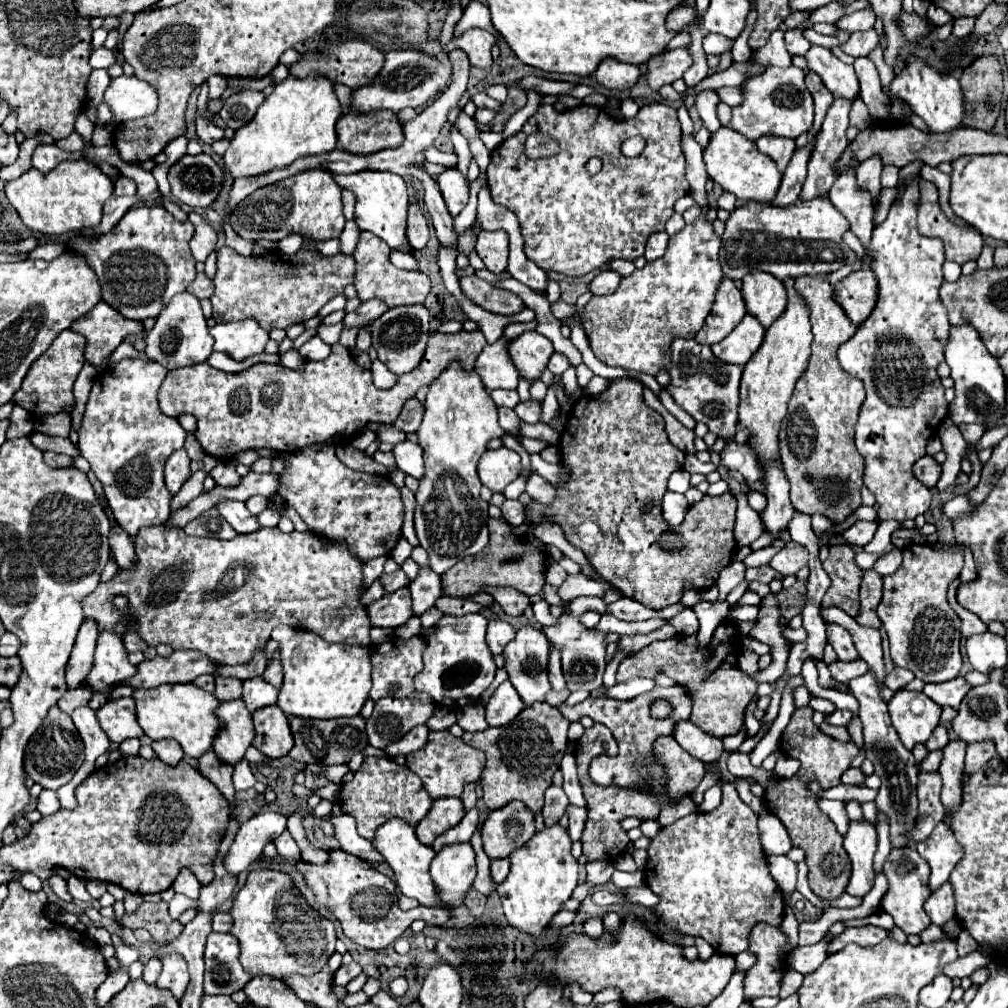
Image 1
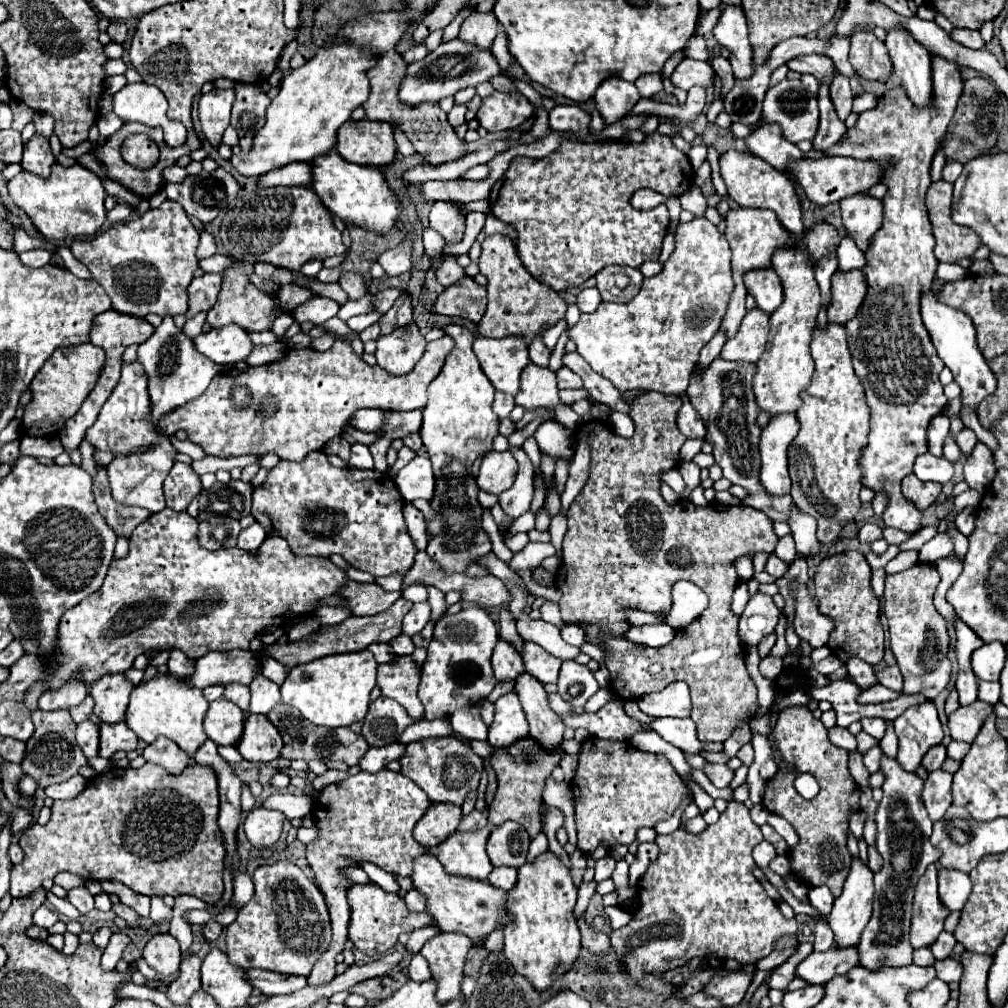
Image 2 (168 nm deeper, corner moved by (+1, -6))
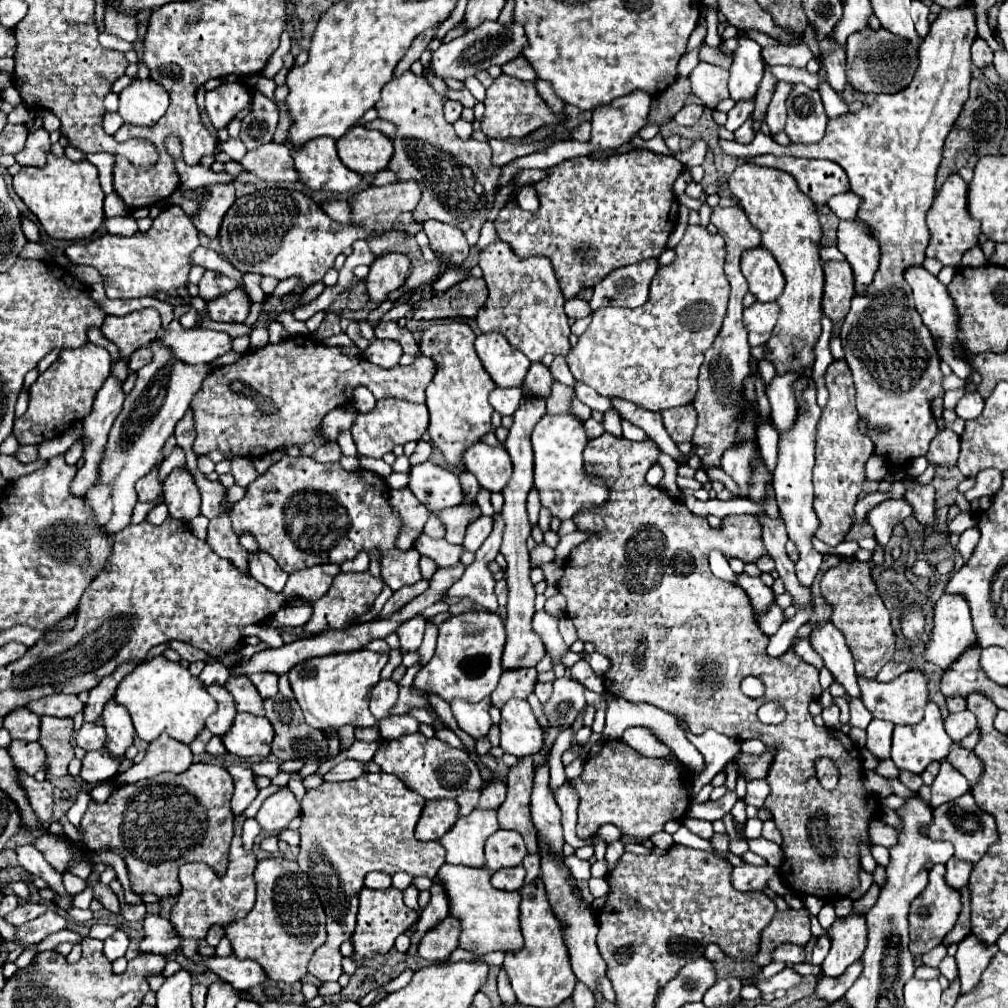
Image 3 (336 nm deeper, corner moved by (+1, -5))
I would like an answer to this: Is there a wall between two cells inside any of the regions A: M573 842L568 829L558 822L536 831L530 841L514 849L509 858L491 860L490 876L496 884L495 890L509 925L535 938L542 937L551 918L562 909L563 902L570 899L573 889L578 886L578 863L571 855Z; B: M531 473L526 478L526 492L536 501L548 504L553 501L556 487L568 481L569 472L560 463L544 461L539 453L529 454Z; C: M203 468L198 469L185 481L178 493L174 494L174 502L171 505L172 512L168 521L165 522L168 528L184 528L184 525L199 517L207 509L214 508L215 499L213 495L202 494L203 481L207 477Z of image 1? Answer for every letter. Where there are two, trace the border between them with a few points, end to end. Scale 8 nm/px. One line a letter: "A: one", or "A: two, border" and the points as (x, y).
A: two, border (509, 858), (509, 870), (505, 878), (496, 884)
B: two, border (531, 472), (540, 474), (555, 488)
C: two, border (202, 494), (187, 502), (172, 511)

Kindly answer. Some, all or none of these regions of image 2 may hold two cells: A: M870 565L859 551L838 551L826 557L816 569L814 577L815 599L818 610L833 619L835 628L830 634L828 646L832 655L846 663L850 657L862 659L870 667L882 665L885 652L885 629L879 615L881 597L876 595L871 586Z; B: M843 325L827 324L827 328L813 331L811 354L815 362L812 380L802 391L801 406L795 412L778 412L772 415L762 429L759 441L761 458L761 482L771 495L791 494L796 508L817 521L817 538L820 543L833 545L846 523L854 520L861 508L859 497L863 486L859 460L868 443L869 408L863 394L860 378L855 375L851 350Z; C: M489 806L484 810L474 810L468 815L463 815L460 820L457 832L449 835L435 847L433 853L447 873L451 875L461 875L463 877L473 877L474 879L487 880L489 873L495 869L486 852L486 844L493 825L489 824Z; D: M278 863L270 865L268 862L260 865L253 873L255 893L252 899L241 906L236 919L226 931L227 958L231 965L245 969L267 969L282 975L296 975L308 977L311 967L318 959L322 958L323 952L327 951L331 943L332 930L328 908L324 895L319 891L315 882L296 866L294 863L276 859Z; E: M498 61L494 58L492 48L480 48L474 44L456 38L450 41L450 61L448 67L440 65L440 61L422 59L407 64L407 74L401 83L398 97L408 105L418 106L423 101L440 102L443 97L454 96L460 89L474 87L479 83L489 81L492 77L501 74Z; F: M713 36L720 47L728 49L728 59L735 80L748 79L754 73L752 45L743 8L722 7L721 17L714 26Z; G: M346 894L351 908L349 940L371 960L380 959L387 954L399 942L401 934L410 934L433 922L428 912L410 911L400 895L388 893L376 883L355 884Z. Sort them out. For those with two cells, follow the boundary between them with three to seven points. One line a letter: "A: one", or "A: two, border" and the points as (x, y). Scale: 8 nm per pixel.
A: one
B: two, border (796, 412), (799, 431), (787, 450), (791, 493)
C: two, border (488, 824), (473, 830), (457, 831)
D: one
E: one
F: one
G: one

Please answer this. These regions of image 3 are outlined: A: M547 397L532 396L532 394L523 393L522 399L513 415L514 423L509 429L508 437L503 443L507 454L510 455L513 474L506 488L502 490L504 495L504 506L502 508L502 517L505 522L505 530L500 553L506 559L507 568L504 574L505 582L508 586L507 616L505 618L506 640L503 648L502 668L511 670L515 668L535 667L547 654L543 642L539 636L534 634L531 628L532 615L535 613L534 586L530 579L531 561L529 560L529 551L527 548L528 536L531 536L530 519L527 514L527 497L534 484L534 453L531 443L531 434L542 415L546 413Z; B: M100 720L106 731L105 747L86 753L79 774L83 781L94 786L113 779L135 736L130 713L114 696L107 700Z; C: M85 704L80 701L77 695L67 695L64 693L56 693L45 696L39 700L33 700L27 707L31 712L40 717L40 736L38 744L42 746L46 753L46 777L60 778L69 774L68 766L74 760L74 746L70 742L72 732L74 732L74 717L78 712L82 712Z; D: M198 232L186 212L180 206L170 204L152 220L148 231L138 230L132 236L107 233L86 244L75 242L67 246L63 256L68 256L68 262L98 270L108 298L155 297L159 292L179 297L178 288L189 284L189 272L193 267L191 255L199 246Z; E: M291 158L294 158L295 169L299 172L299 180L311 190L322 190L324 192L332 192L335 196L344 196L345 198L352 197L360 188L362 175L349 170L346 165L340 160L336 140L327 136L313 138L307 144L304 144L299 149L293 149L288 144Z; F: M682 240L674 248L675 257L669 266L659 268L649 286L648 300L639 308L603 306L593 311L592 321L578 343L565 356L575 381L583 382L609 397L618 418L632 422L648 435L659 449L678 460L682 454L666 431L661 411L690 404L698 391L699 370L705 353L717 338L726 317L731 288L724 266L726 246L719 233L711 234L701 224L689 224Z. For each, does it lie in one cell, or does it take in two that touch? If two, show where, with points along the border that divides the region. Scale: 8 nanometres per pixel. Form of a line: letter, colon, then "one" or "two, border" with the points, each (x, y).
A: one
B: two, border (105, 747), (112, 756), (125, 755)
C: two, border (40, 717), (45, 714), (57, 717), (72, 717)
D: one
E: one
F: two, border (609, 397), (616, 396), (629, 400), (643, 408), (660, 412)

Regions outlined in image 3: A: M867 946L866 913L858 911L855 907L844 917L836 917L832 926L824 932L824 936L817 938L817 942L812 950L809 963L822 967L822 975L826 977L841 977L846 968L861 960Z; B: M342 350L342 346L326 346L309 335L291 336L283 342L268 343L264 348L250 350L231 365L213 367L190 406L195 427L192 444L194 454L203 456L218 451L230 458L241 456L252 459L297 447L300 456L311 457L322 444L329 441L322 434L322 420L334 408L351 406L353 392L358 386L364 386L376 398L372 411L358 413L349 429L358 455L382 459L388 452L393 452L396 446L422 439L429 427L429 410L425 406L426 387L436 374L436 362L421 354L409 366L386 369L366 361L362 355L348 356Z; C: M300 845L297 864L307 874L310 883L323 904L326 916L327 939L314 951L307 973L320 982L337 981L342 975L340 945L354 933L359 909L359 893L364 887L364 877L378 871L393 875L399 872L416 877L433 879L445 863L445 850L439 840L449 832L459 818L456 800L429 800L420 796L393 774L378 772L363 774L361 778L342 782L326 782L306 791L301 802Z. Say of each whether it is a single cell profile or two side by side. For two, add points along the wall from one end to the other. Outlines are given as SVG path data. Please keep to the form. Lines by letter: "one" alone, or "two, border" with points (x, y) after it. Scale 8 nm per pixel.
A: two, border (824, 935), (828, 938), (830, 944), (821, 965)
B: two, border (376, 401), (395, 397), (405, 401), (424, 403)
C: two, border (427, 801), (415, 823), (414, 835), (421, 840), (438, 841)

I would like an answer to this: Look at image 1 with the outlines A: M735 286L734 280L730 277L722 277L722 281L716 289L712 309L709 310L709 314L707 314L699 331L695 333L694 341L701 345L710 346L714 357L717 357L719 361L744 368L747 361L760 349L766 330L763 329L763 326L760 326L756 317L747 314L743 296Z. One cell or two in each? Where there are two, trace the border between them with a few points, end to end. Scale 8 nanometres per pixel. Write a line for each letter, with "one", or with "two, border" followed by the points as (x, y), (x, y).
A: two, border (746, 313), (722, 339), (710, 346)

